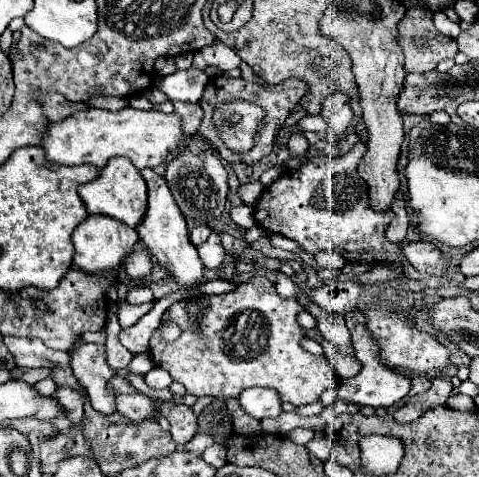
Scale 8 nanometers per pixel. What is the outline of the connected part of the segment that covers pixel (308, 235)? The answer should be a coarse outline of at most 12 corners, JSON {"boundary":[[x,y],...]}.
{"boundary":[[366,144],[300,160],[254,206],[260,228],[308,254],[410,262],[442,276],[430,240],[392,244],[370,206]]}

